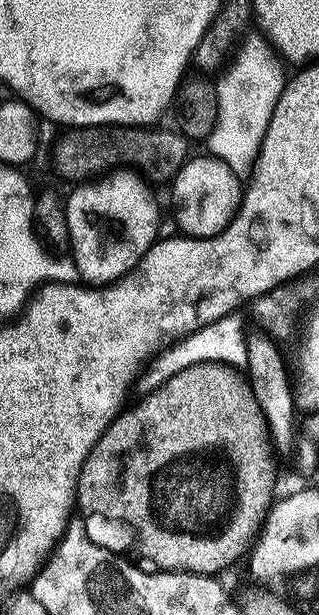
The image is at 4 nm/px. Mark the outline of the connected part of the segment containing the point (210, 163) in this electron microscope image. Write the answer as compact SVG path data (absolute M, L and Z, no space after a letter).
M204 155L204 157L192 156L181 167L181 171L170 182L171 201L175 204L175 221L179 224L178 232L188 237L212 237L225 228L236 213L240 212L239 193L241 197L241 181L235 178L236 170L226 166L222 161Z

